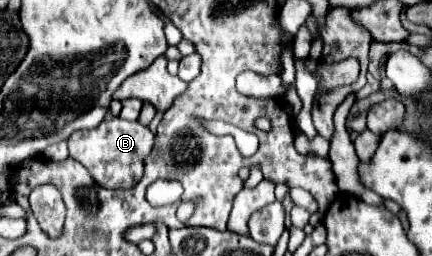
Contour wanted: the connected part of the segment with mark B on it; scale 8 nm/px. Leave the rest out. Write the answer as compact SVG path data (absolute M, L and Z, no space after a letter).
M113 117L109 121L103 121L97 129L83 129L73 133L67 143L69 155L81 165L85 165L97 185L105 189L131 189L143 177L145 157L151 153L153 137L155 135L151 135L149 127L135 121L127 121L123 117Z

